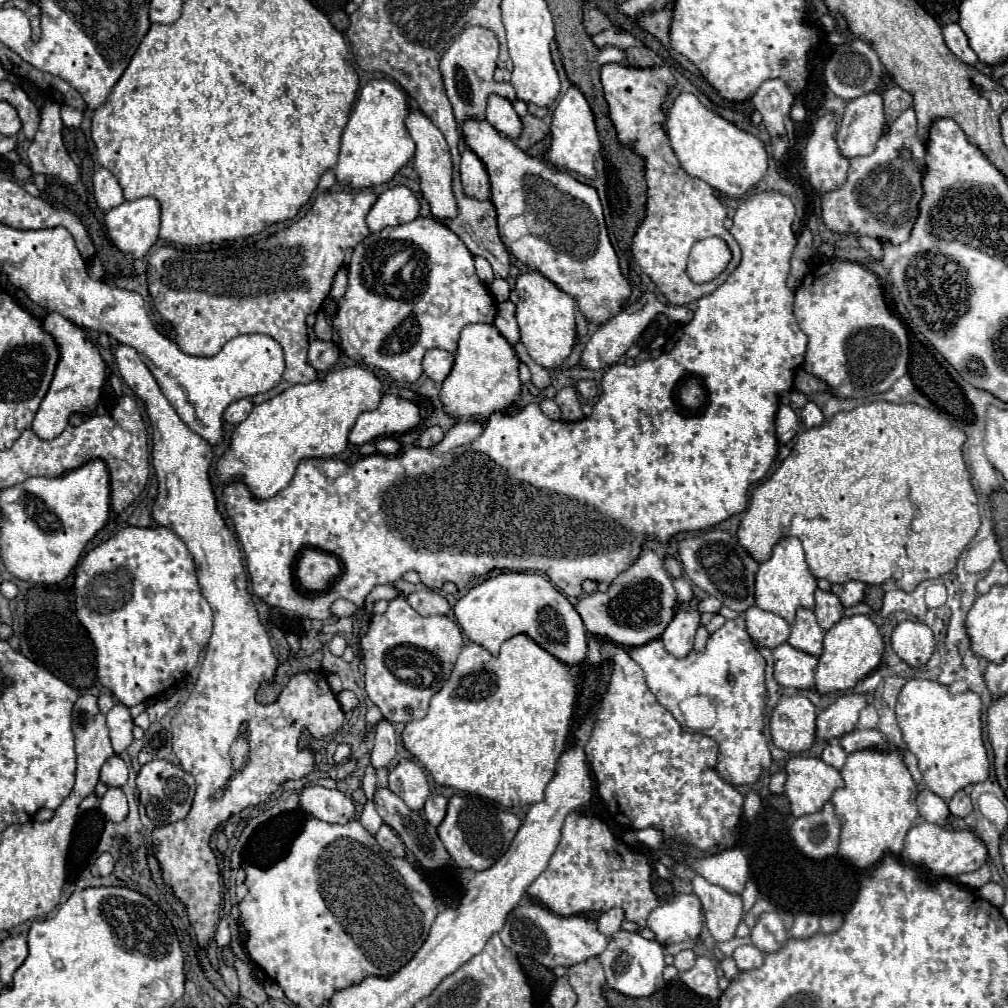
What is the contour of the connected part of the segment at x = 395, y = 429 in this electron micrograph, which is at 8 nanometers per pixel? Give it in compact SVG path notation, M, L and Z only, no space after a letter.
M384 394L376 410L358 416L350 434L350 442L364 444L384 434L386 436L404 434L416 428L418 424L420 424L420 408L414 402L398 398L394 394Z

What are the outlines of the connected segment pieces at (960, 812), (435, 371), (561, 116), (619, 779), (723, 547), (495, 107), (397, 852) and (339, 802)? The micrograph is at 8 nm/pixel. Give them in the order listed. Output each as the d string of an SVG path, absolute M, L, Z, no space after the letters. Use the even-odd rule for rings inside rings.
M960 790L954 794L954 798L948 802L948 808L950 808L950 814L956 816L956 818L966 818L970 812L972 812L972 802L970 802L970 796Z
M438 348L428 350L422 362L424 374L434 382L444 382L452 370L452 364L454 364L454 354L446 350L438 350Z
M570 84L570 88L560 98L560 102L554 110L552 144L550 144L550 150L546 154L546 162L552 164L552 166L574 170L580 176L592 180L592 178L596 178L594 154L598 150L600 150L600 138L598 138L594 116L592 116L592 108L590 108L586 96L580 92L580 88L576 88L576 84Z
M596 640L600 644L602 658L612 660L612 676L602 704L596 712L596 722L592 736L588 738L584 752L592 764L594 776L598 780L598 794L604 800L610 816L628 828L648 828L656 826L666 836L674 836L684 844L692 844L708 854L722 852L736 846L738 842L738 822L742 814L744 796L724 782L716 772L718 744L704 736L702 732L686 732L676 718L656 700L644 680L642 668L628 656L622 646L610 644L606 640Z
M712 528L708 532L700 532L692 538L680 542L680 562L686 570L686 576L704 592L718 598L722 606L728 606L736 612L746 612L754 606L754 578L758 570L758 562L724 530Z
M490 96L488 98L488 112L486 120L504 136L508 138L518 138L522 134L522 120L514 112L510 100L502 96Z
M382 824L380 826L380 830L378 830L378 834L376 834L376 842L384 848L384 850L388 850L392 856L404 856L404 850L406 850L406 846L404 846L404 842L394 834L394 830L388 826L388 824Z
M308 786L302 788L300 806L314 818L332 822L332 824L346 824L354 818L354 802L344 796L340 790L330 790L324 786Z

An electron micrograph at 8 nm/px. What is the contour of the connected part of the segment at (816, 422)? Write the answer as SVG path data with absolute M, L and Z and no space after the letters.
M808 402L802 408L800 416L802 416L802 422L806 424L806 428L814 428L814 426L820 426L824 422L824 414L822 414L822 410L814 402Z

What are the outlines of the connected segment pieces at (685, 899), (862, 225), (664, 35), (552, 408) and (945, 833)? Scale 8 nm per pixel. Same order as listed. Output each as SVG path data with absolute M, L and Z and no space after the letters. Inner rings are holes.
M696 894L674 896L670 902L650 912L648 926L662 946L696 938L702 930L700 898Z
M908 108L890 124L870 156L850 158L848 178L842 188L822 196L824 224L842 234L866 234L878 240L888 238L892 244L906 242L918 218L924 152L924 142L916 134L916 114ZM902 148L908 148L914 154L914 160L900 158Z
M662 10L662 12L652 12L652 14L642 14L638 18L638 24L648 30L652 36L656 36L668 50L670 48L670 24L672 24L672 12Z
M542 398L542 400L540 400L540 408L542 408L542 412L544 412L548 418L560 420L560 408L558 408L558 404L556 404L554 400Z
M920 822L906 836L904 858L912 866L922 870L930 880L936 880L936 878L952 878L954 880L956 876L960 876L964 872L978 870L986 862L988 850L986 850L984 842L974 832L946 830L932 822Z

